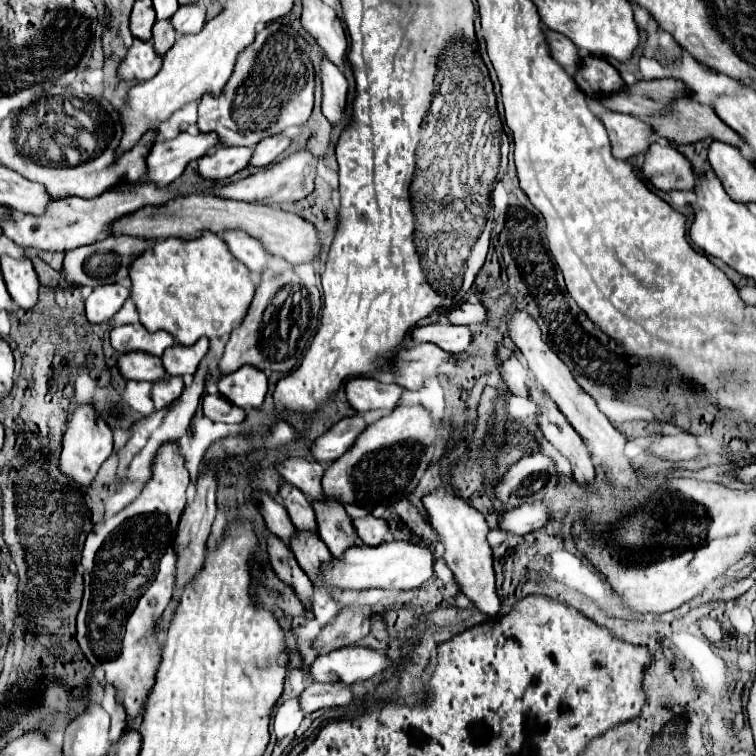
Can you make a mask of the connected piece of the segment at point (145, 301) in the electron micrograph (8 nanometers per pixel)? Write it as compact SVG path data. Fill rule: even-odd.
M206 231L192 241L176 237L156 241L150 251L132 263L132 299L140 313L140 323L148 331L164 329L180 345L192 345L200 337L222 339L242 323L254 297L250 271L262 273L270 255L260 241L244 231L226 231L222 237Z

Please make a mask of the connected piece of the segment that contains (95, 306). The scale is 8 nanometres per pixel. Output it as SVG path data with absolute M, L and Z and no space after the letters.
M100 285L86 299L86 317L90 323L110 321L128 297L128 289L122 285Z

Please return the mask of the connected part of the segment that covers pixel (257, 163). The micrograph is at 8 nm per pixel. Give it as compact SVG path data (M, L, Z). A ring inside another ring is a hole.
M282 133L272 135L272 137L260 141L256 145L256 149L254 149L254 155L250 159L250 165L254 165L254 167L266 167L266 165L274 163L276 157L282 155L290 147L290 143L292 141L288 137L284 137Z

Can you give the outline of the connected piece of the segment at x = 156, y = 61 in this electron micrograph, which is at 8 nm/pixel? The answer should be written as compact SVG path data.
M134 39L132 47L128 49L128 55L120 63L118 75L122 79L132 81L146 81L154 77L162 67L162 55L156 55L152 41L140 41Z

